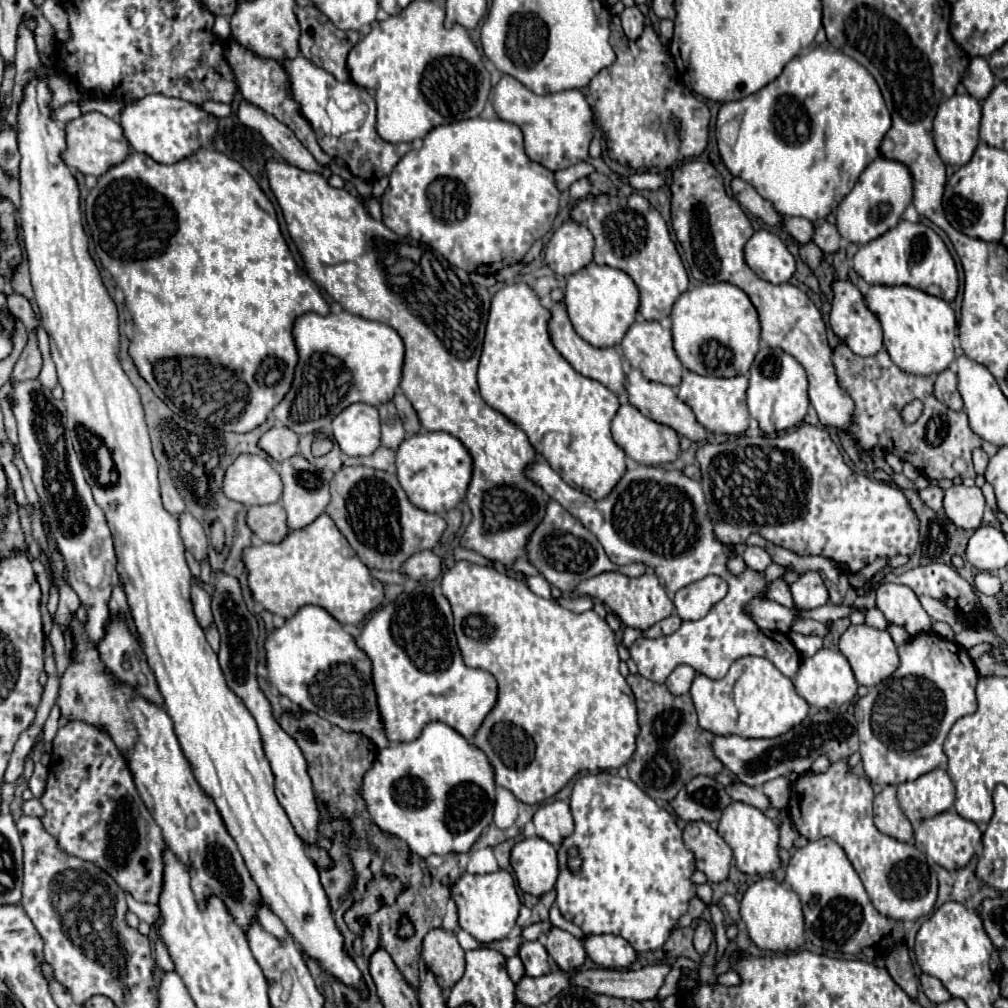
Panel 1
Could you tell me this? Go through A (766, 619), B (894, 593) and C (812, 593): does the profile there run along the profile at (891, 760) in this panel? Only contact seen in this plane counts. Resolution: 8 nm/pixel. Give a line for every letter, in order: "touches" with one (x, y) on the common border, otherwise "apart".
A: apart
B: touches (921, 632)
C: apart

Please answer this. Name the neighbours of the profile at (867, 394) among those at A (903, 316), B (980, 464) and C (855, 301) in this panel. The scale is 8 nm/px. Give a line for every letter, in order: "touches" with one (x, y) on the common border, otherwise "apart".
A: touches (902, 368)
B: touches (972, 459)
C: touches (860, 354)

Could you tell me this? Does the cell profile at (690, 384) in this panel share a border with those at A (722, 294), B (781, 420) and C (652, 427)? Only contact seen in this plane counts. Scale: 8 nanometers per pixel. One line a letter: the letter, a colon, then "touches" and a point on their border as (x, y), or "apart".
A: touches (713, 375)
B: touches (746, 400)
C: apart

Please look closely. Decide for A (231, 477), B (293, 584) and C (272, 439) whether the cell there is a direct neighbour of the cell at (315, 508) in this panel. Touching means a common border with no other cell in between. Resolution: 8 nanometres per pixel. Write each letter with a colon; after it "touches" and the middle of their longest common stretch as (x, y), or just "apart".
A: touches (281, 483)
B: touches (307, 524)
C: touches (287, 459)

